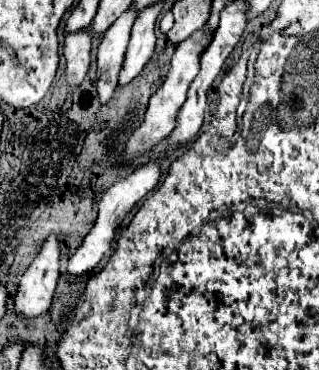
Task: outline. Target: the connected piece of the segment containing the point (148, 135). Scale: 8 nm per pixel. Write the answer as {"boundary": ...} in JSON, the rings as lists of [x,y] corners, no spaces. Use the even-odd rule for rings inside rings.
{"boundary":[[[203,26],[201,30],[197,30],[195,34],[191,34],[191,38],[187,38],[187,40],[183,40],[183,42],[179,42],[179,44],[175,46],[175,54],[173,54],[173,58],[171,58],[169,74],[165,76],[161,88],[151,94],[151,98],[149,98],[149,108],[147,108],[147,112],[145,112],[145,120],[143,120],[143,124],[133,132],[133,136],[131,136],[129,142],[127,142],[127,158],[133,158],[133,156],[139,156],[139,154],[149,152],[157,142],[165,140],[165,138],[169,136],[169,132],[175,128],[175,116],[177,116],[179,108],[181,108],[183,102],[185,102],[189,84],[191,84],[193,78],[199,74],[201,54],[203,54],[205,48],[211,44],[211,40],[213,40],[213,32],[207,32],[207,26]]]}

